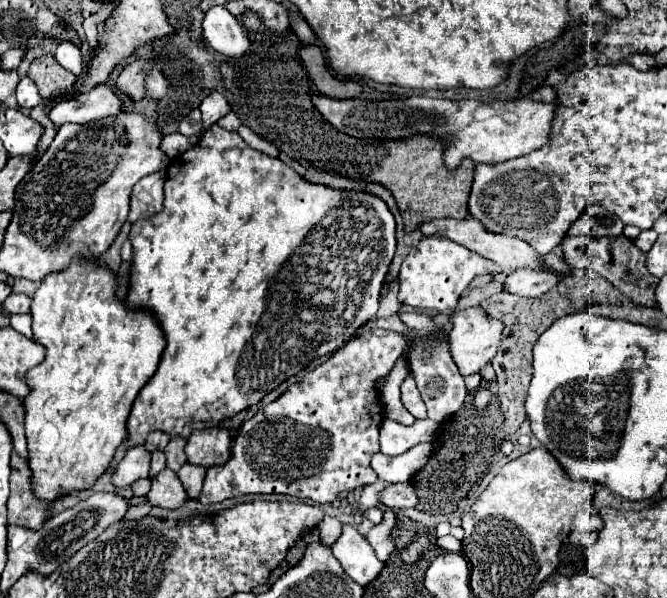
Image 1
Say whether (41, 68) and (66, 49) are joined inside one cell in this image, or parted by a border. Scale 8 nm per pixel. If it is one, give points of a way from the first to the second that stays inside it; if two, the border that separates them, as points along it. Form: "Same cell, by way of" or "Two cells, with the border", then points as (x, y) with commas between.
Two cells, with the border (55, 55), (58, 65), (66, 69), (66, 71), (70, 71), (70, 73), (76, 75), (77, 78)

